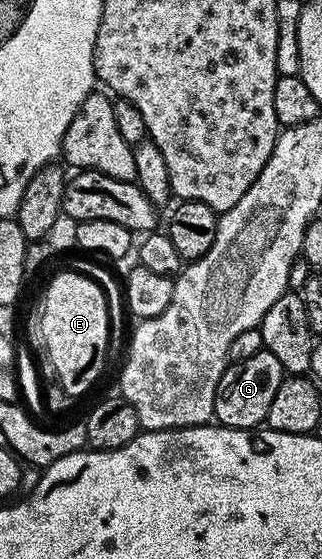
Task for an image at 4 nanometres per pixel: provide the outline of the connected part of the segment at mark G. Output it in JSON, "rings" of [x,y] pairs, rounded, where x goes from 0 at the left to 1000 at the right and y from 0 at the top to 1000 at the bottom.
{"rings":[[[820,621],[780,635],[780,642],[702,651],[668,699],[661,744],[671,758],[693,760],[702,767],[789,769],[820,762],[835,750],[842,719],[866,701],[866,685],[879,685],[888,671],[879,649],[866,649],[866,642],[854,642],[854,635],[842,635],[842,628]]]}

